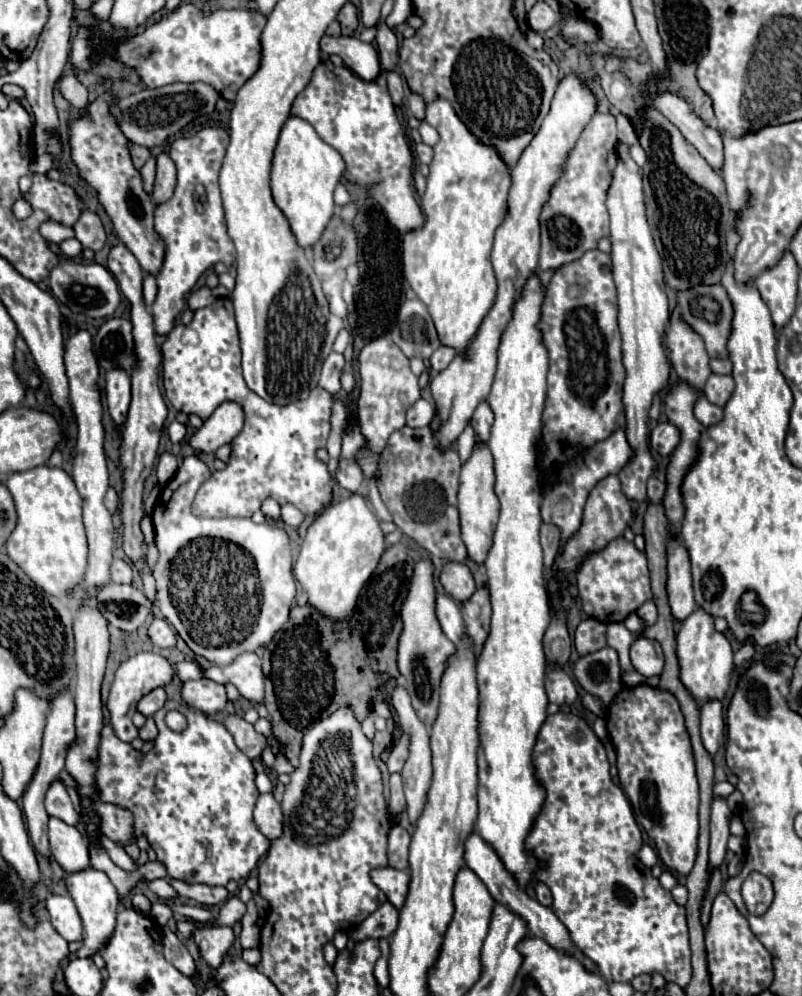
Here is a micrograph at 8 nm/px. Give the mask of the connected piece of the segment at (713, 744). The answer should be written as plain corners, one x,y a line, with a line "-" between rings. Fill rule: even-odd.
702,702
700,704
700,732
706,750
714,756
720,744
724,742
724,718
722,718
722,704
720,702

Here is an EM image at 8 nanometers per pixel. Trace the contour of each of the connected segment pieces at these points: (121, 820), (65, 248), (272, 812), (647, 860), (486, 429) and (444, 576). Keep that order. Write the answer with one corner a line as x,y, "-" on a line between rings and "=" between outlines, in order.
96,802
96,814
100,814
100,830
110,840
114,840
118,846
122,846
132,860
138,858
140,850
130,840
132,838
132,814
120,806
=
70,238
70,240
64,240
60,244
60,250
68,256
68,258
78,258
80,252
82,252
82,244
76,240
76,238
=
260,794
254,806
254,822
266,838
278,838
282,834
282,810
272,794
=
648,844
642,846
642,850
638,852
638,858
640,858
640,862
642,862
644,866
648,866
648,868
652,868
654,864
658,864
658,856
656,856
656,852
654,852
=
480,402
480,406
474,410
472,414
472,426
476,430
476,438
478,440
488,440
490,436
490,428
492,428
492,422
494,422
494,414
492,414
492,408
488,406
488,402
=
448,562
448,564
444,564
438,578
440,578
440,584
444,586
444,590
458,602
468,600
476,590
472,572
470,572
470,568
466,564

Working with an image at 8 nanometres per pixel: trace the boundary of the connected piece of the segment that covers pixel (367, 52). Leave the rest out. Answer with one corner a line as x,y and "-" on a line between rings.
324,36
320,42
320,48
326,54
338,54
344,60
344,66
364,80
376,80
380,74
380,60
378,60
378,54
374,54
376,50
372,44
358,42
358,38
352,38
352,36
348,38

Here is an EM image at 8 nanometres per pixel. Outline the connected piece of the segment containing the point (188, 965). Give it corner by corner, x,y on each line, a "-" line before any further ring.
164,928
164,956
170,964
174,964
182,974
186,976
192,976
196,972
194,968
194,960
192,956
188,954
184,942
170,930
170,928

